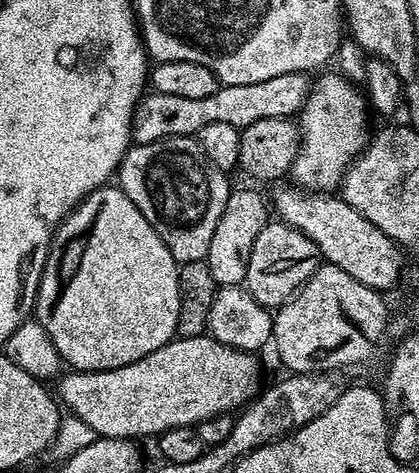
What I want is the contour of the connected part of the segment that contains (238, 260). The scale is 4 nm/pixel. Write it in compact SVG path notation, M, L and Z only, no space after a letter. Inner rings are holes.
M252 187L229 190L226 209L222 209L222 217L218 217L218 225L214 228L214 237L210 237L206 260L210 277L214 277L217 287L238 287L244 283L246 269L250 269L250 253L254 250L254 240L269 222L270 203L267 198L264 200Z

